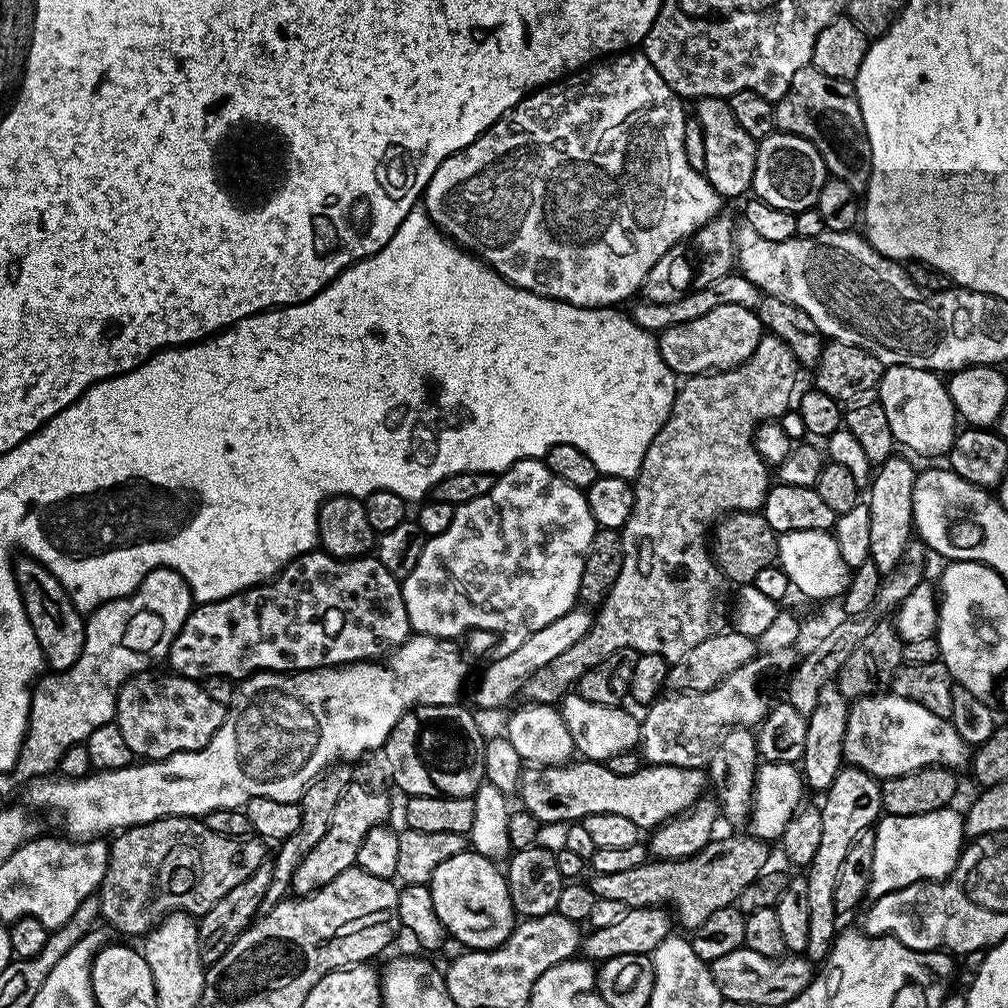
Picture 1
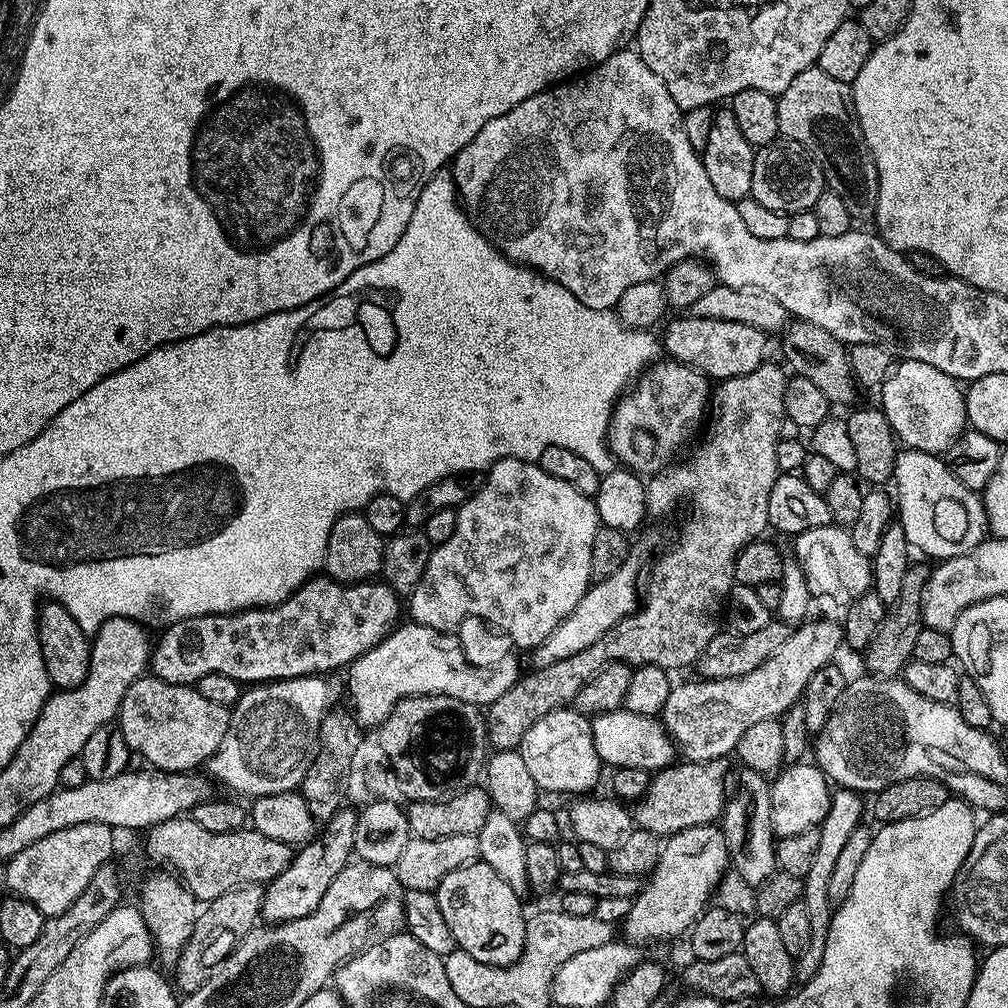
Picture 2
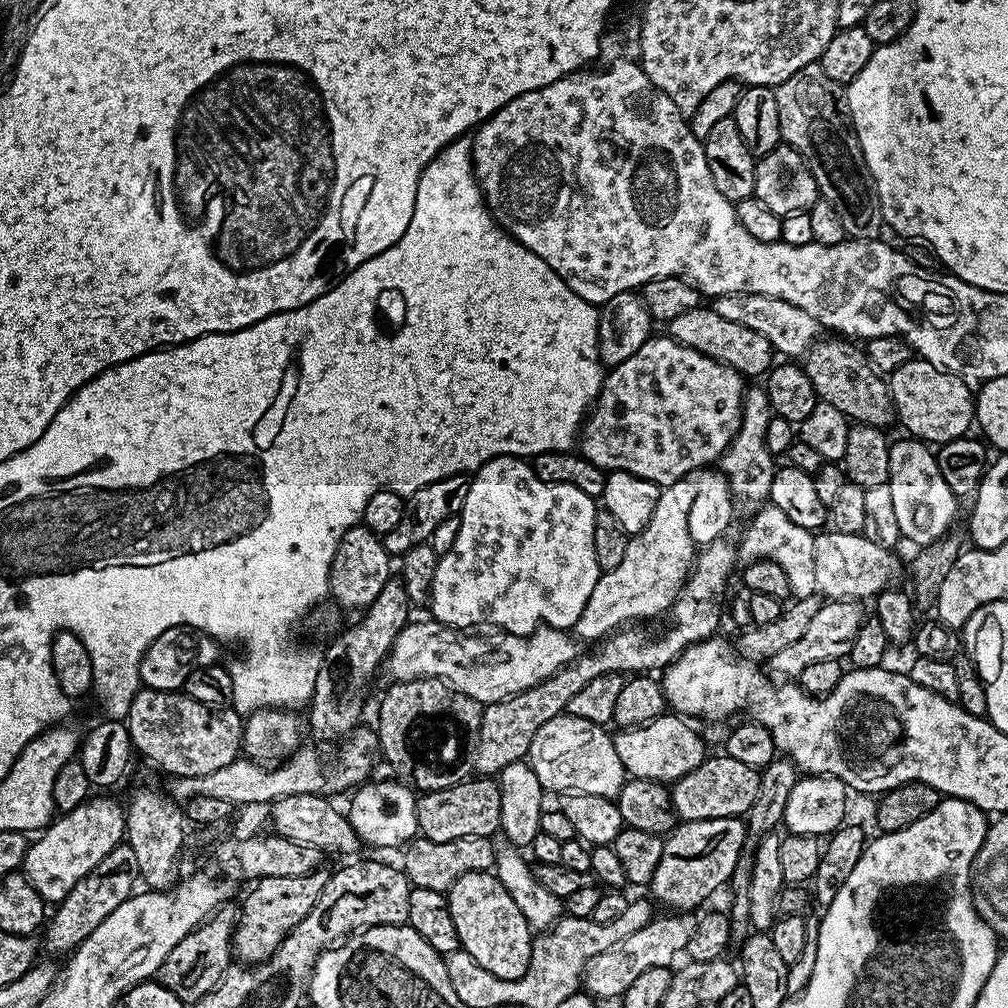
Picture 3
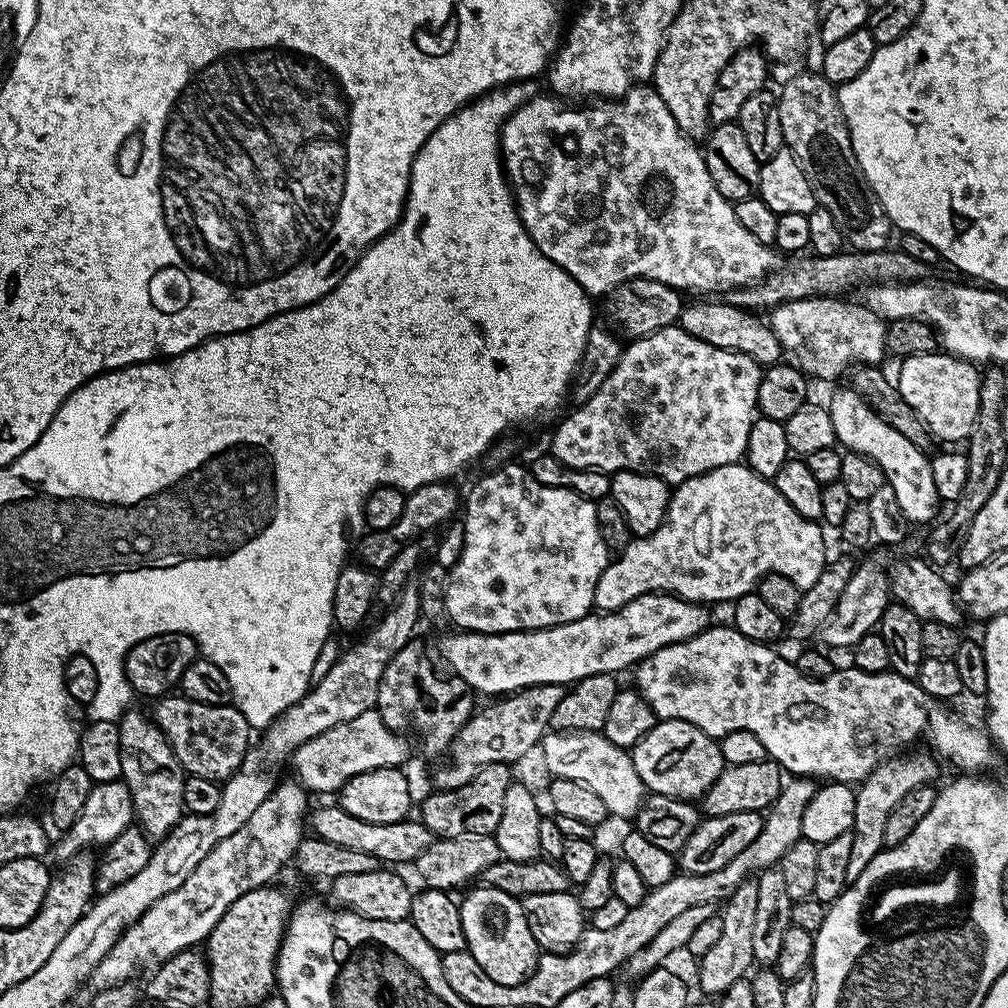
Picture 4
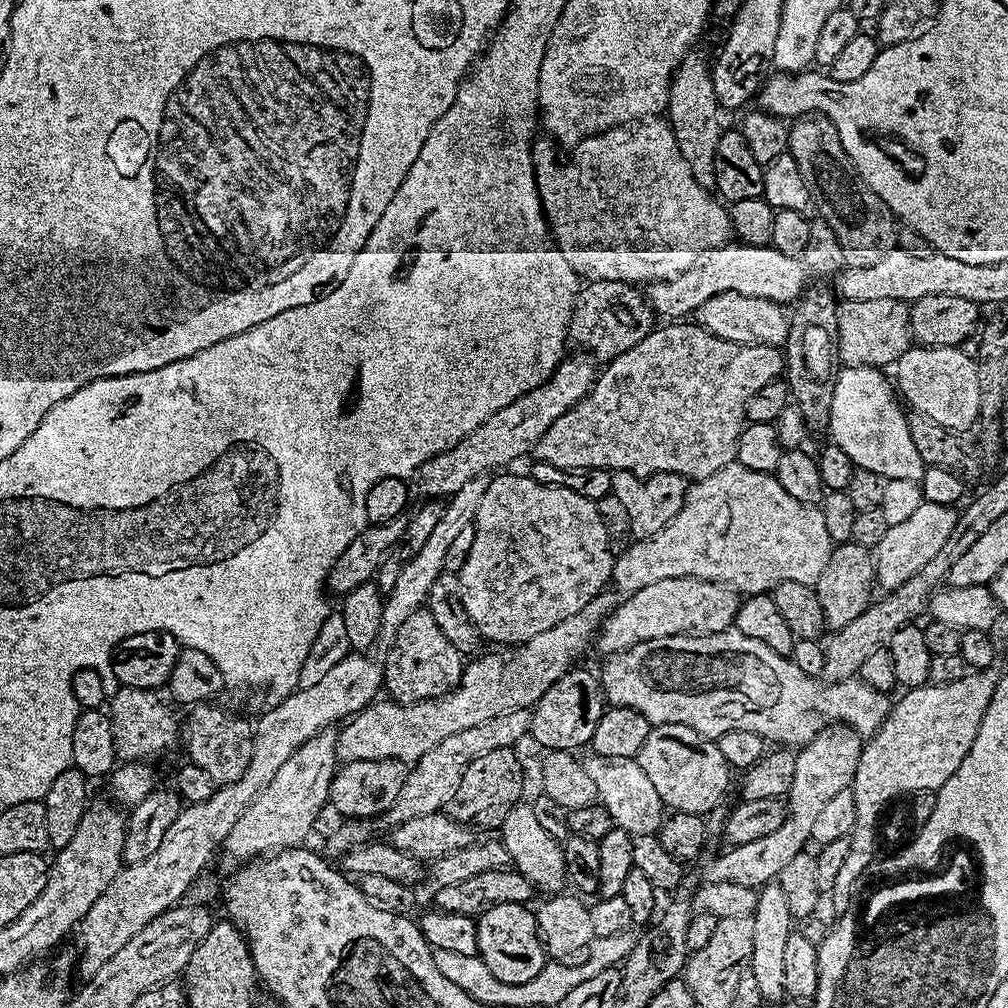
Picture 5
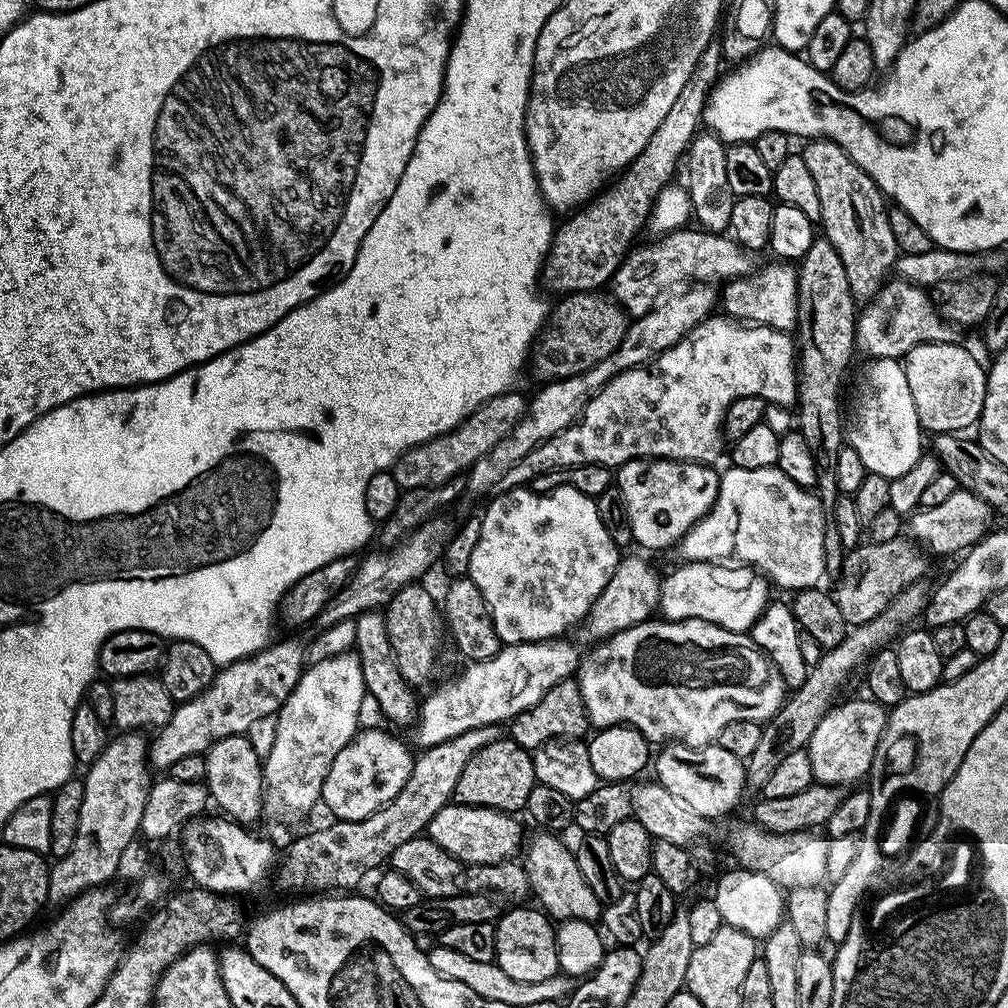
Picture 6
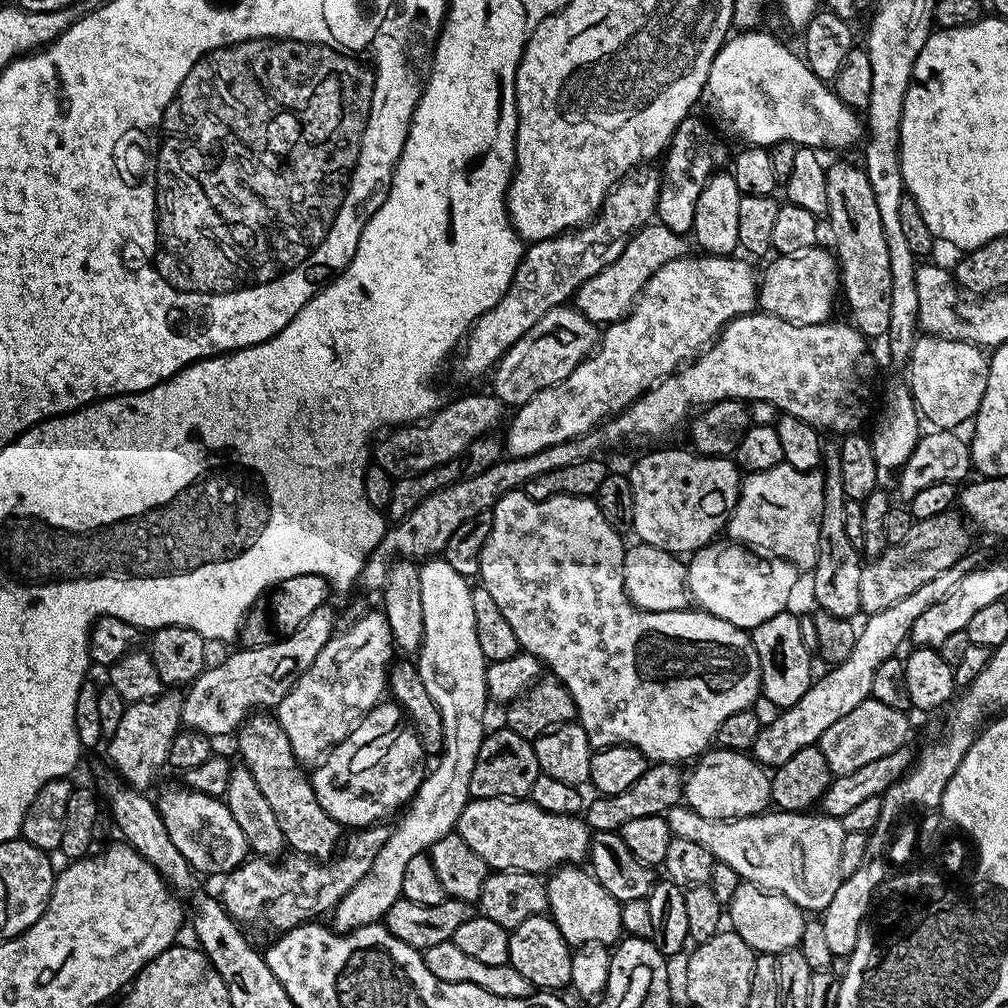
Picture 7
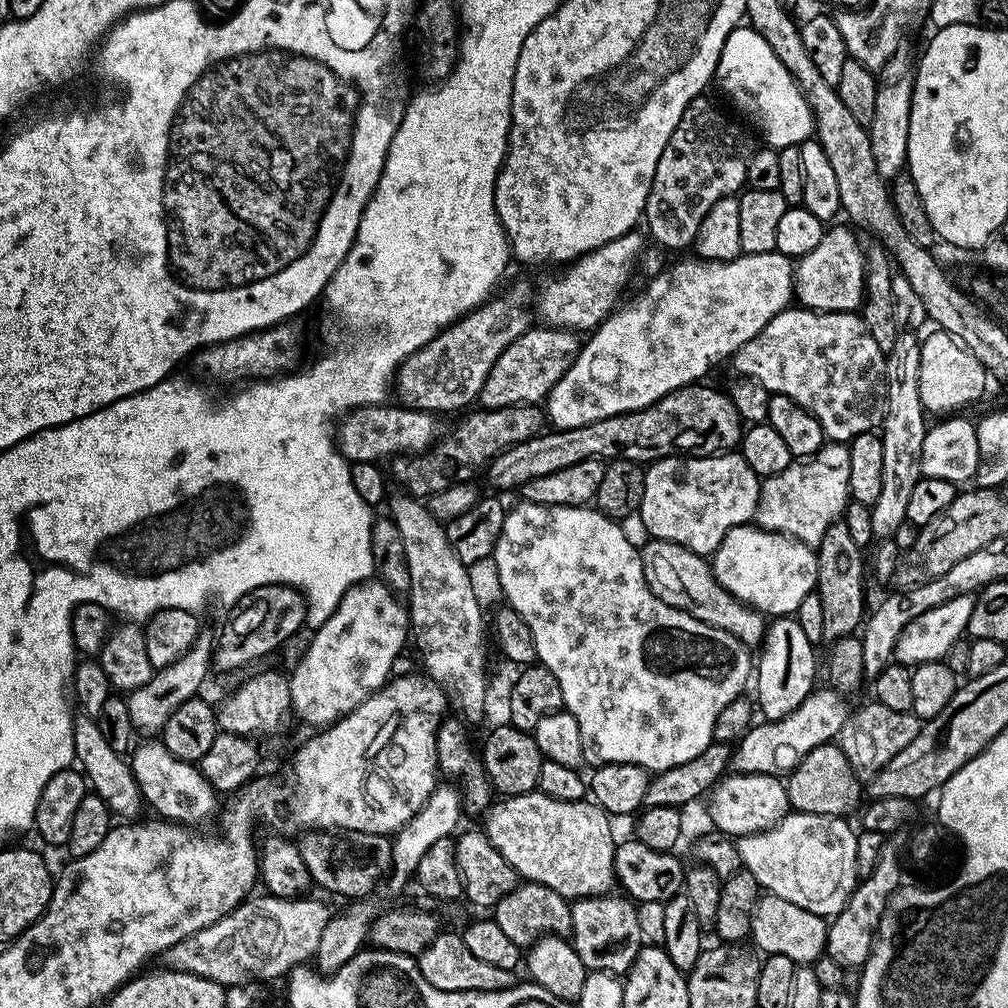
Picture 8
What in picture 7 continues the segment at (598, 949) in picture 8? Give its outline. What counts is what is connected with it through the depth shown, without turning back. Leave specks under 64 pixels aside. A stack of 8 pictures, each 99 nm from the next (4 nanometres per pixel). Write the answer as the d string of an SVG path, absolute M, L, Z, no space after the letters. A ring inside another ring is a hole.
M561 866L547 877L546 887L548 912L570 946L612 946L621 939L624 932L621 901L616 900L614 894L610 894L610 890L606 890L606 886L602 886L602 882L598 882L587 867Z

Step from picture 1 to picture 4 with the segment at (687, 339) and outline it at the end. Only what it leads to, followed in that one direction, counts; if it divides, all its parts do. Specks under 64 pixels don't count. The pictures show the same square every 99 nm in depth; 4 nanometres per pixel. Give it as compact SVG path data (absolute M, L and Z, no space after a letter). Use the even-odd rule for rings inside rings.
M704 298L701 304L689 303L683 310L680 311L680 319L678 326L682 330L686 330L686 334L694 334L694 338L702 338L702 342L710 342L710 346L718 346L719 348L725 348L726 350L734 350L735 352L741 352L746 354L750 358L754 358L754 362L758 362L762 366L771 366L781 363L782 349L778 338L774 338L772 333L772 327L768 325L767 319L761 318L760 320L755 311L738 308L734 304L727 302L721 302L712 300L716 298Z

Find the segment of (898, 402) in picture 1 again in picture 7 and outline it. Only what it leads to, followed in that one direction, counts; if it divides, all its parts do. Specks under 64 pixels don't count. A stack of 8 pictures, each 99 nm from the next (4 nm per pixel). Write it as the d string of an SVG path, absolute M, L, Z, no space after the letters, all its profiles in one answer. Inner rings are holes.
M921 335L906 365L906 384L921 417L940 430L956 430L959 424L967 425L976 415L982 394L986 394L988 361L989 357L975 344Z

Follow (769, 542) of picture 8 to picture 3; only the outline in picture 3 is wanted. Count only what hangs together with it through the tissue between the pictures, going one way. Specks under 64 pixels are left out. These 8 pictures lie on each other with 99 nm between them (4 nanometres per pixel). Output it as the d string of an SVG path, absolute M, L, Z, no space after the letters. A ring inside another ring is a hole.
M425 618L417 622L409 622L398 634L393 642L392 649L386 657L386 668L396 682L427 678L429 680L445 680L451 688L457 688L462 694L474 698L481 706L487 706L494 702L502 702L530 686L538 686L546 678L550 678L560 668L564 668L578 655L577 641L571 635L567 636L556 626L541 626L528 636L503 637L497 648L487 648L480 640L468 636L472 634L458 634L457 629L448 627L447 624L438 624L431 618Z

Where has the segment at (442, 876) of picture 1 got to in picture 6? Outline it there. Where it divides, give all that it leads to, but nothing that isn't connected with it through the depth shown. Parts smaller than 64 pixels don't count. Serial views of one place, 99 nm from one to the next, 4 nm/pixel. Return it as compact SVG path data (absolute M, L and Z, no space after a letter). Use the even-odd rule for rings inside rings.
M512 906L495 921L495 964L517 982L546 982L546 978L560 972L556 928L553 921L539 907Z

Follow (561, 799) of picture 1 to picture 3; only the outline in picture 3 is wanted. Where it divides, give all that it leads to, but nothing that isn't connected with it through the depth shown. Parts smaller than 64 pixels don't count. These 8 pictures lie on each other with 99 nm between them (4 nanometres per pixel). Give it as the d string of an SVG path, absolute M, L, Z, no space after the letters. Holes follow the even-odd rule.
M717 754L709 755L690 774L686 774L681 780L671 785L672 811L676 813L681 821L704 820L704 819L730 819L732 817L743 817L754 806L758 798L761 769L754 766L746 766L734 758Z

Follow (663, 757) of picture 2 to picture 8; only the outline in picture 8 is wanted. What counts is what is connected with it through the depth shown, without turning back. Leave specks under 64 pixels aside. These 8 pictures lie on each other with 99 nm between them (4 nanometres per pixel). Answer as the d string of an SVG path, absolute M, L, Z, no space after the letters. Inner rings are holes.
M741 772L725 775L717 781L707 800L708 816L712 819L711 827L733 838L764 832L776 825L790 811L785 781L781 777L766 774Z

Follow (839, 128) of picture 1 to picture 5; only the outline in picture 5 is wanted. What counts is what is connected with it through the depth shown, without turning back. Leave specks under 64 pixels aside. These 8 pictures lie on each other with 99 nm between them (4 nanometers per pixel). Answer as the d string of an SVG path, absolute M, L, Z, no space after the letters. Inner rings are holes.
M819 114L799 117L788 129L787 155L798 162L802 178L806 178L806 186L810 186L819 219L830 222L834 234L838 234L847 267L872 266L882 253L896 244L896 217L860 176L838 138L834 122Z

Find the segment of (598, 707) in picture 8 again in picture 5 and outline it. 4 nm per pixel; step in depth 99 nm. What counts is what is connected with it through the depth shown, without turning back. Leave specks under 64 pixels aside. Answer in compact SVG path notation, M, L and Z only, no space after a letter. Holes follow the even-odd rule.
M496 474L489 479L486 494L478 502L474 546L470 546L470 554L458 575L466 614L481 637L504 644L496 646L516 646L578 614L582 606L605 591L612 579L614 552L608 543L606 526L598 518L596 501L582 498L574 490L540 484L528 474L504 475L508 474ZM735 630L654 638L638 642L603 662L604 695L611 707L638 710L653 726L685 724L709 738L730 730L754 730L768 742L778 740L784 746L803 746L825 728L838 724L846 724L868 738L879 730L893 705L889 693L874 690L859 678L821 683L815 676L802 674L791 658L780 656L770 646Z

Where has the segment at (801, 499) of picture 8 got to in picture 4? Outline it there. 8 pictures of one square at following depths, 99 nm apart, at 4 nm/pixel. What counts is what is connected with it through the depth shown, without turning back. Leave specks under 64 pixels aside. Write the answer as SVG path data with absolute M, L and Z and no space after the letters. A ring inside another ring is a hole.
M741 462L739 464L715 468L713 472L695 476L686 482L675 485L674 491L668 498L668 509L664 515L664 521L658 526L658 530L654 530L648 536L633 538L624 548L623 552L619 553L609 563L608 567L604 569L604 573L598 578L598 586L594 590L594 604L600 612L613 612L622 606L626 606L626 602L634 602L634 598L644 596L648 592L666 592L673 596L679 596L681 600L703 602L705 605L712 606L715 600L734 602L738 597L753 591L754 586L759 585L762 577L769 576L772 572L790 578L790 582L794 582L794 586L798 586L803 590L814 586L814 582L818 582L818 574L822 574L822 570L824 569L826 557L824 557L823 530L825 531L817 521L802 518L802 514L798 514L798 510L794 510L794 506L790 506L790 502L786 502L786 498L782 498L782 494L777 490L775 483L762 478L757 472L752 471L747 463Z

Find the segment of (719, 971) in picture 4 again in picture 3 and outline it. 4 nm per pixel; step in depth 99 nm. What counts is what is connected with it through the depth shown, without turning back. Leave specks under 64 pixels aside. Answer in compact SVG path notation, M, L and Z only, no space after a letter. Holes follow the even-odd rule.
M777 756L761 771L758 798L755 799L754 806L746 814L745 840L741 850L739 850L738 862L736 862L734 874L730 881L730 888L736 891L736 897L732 900L732 908L730 907L733 941L743 941L749 935L750 898L748 891L750 890L750 874L754 870L755 855L761 840L767 834L773 833L783 823L786 801L790 796L790 790L796 785L797 779L798 769L796 765L785 756Z

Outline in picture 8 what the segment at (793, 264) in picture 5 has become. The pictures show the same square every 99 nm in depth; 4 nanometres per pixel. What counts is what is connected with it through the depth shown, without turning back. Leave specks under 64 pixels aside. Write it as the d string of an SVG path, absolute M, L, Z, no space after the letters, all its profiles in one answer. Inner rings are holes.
M636 230L628 232L622 238L614 238L614 242L606 242L606 246L571 261L561 276L554 277L541 290L536 304L534 300L534 308L536 306L544 319L541 321L553 328L567 328L577 334L588 334L599 328L621 303L620 295L632 276L632 267L644 252L645 237L638 233Z

